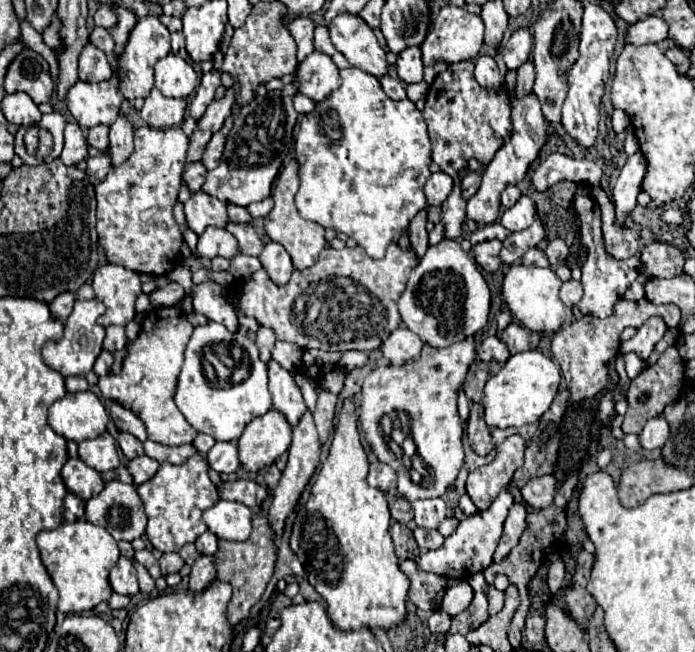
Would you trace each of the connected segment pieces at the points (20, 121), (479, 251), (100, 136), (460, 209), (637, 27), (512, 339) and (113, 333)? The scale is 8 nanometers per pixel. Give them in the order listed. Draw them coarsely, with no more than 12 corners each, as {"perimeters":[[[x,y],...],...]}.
{"perimeters":[[[25,92],[7,94],[5,118],[17,126],[41,120],[37,104]],[[501,240],[473,246],[475,262],[489,274],[501,266]],[[95,126],[87,134],[93,148],[107,150],[109,126]],[[459,178],[447,196],[441,224],[445,238],[461,238],[465,222],[465,200]],[[655,16],[631,24],[625,42],[633,46],[661,42],[667,24]],[[511,324],[501,340],[511,354],[537,348],[539,334]],[[107,326],[103,350],[115,352],[127,344],[123,326]]]}

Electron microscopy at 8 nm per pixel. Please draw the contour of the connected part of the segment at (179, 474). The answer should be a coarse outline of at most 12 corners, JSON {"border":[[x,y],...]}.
{"border":[[207,460],[159,464],[135,486],[159,552],[207,530],[219,500]]}

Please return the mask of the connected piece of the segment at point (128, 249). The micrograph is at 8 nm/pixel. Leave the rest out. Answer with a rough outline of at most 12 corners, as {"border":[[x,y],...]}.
{"border":[[181,126],[135,130],[135,150],[95,186],[107,260],[167,276]]}

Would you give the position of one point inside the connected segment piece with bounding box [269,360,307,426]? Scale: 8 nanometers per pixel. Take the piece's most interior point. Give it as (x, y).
(287, 399)

